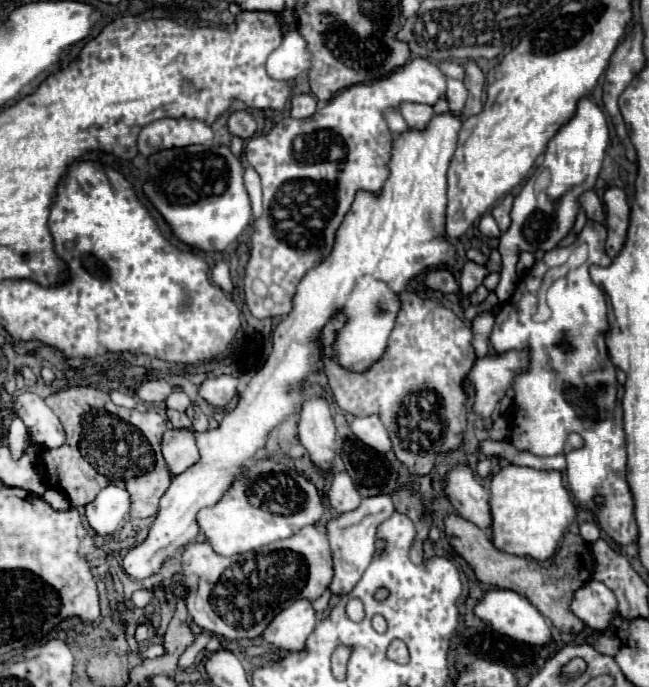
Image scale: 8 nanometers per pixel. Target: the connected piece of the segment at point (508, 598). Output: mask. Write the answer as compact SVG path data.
M492 589L492 591L484 593L484 597L474 607L474 615L480 621L484 621L486 625L490 625L494 631L508 635L516 641L524 641L524 643L530 643L530 645L544 645L550 639L550 627L548 627L544 615L526 597L522 597L514 591Z

